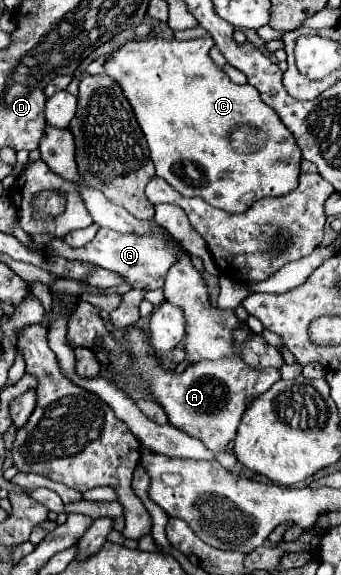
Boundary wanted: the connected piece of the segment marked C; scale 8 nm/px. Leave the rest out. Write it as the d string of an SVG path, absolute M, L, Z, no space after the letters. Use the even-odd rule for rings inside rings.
M209 35L189 41L175 39L139 39L129 41L117 49L107 61L107 75L121 83L125 97L129 99L137 121L149 143L151 159L155 163L157 175L165 179L175 191L183 197L201 197L209 205L223 209L227 213L243 213L253 203L265 197L281 197L293 191L299 185L299 165L301 149L295 143L295 137L281 123L279 115L261 101L253 85L233 83L223 69L219 69L211 57L209 49L213 39ZM239 125L251 125L265 131L267 141L257 153L237 153L231 147L231 131Z

